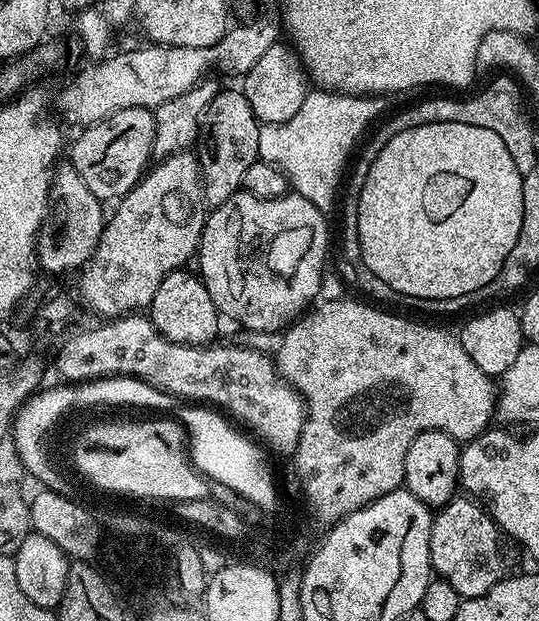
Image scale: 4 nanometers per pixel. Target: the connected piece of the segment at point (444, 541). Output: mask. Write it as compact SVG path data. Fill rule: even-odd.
M465 498L451 499L434 515L434 524L430 534L430 566L433 574L437 578L446 579L448 585L452 585L452 589L456 589L456 593L460 593L463 599L471 599L488 593L488 589L492 589L492 585L496 585L499 579L503 578L504 571L502 571L502 551L498 548L500 528L495 523L494 516L485 506L477 507L474 504L477 502L473 498Z

